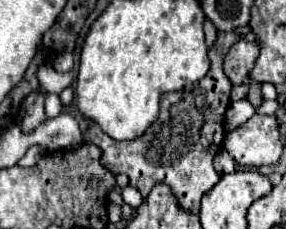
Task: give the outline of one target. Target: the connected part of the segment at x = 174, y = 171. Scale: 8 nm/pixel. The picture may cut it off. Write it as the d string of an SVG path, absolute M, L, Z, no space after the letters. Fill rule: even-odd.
M219 32L215 48L209 50L211 68L207 76L191 86L191 90L167 94L161 102L159 118L145 130L143 136L131 142L117 142L109 138L95 122L89 124L83 134L85 144L95 144L101 148L101 164L113 174L127 174L129 184L135 186L143 196L149 194L153 184L163 182L171 186L173 194L179 198L179 204L187 212L199 212L199 202L207 190L219 182L219 174L213 168L213 158L223 144L223 118L229 108L231 82L223 72L223 58L229 48L241 36L235 32ZM205 124L205 138L203 138Z

